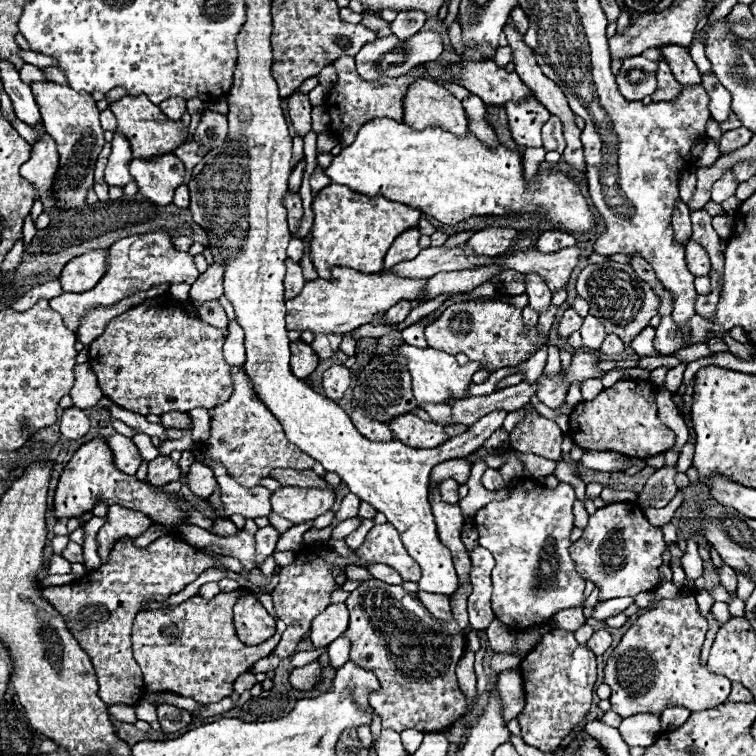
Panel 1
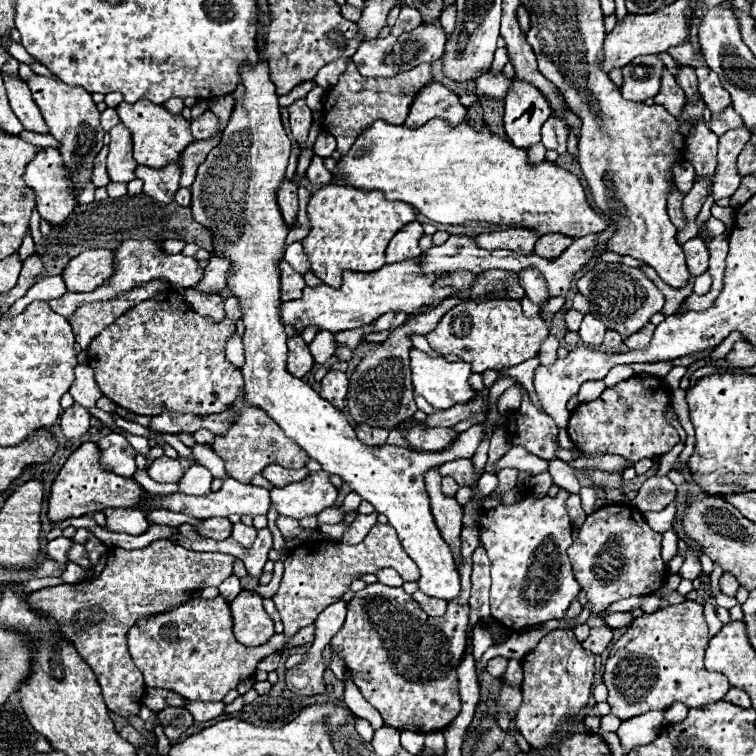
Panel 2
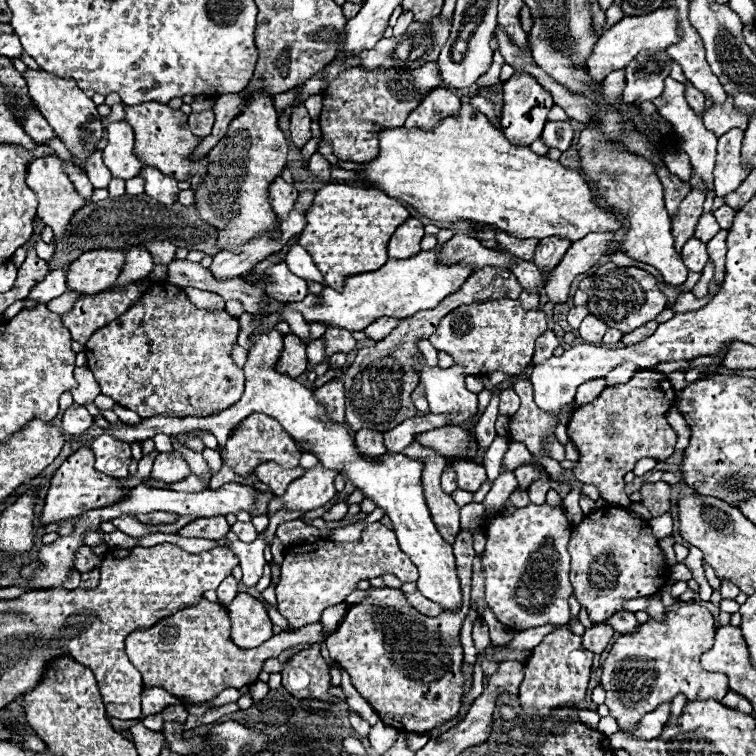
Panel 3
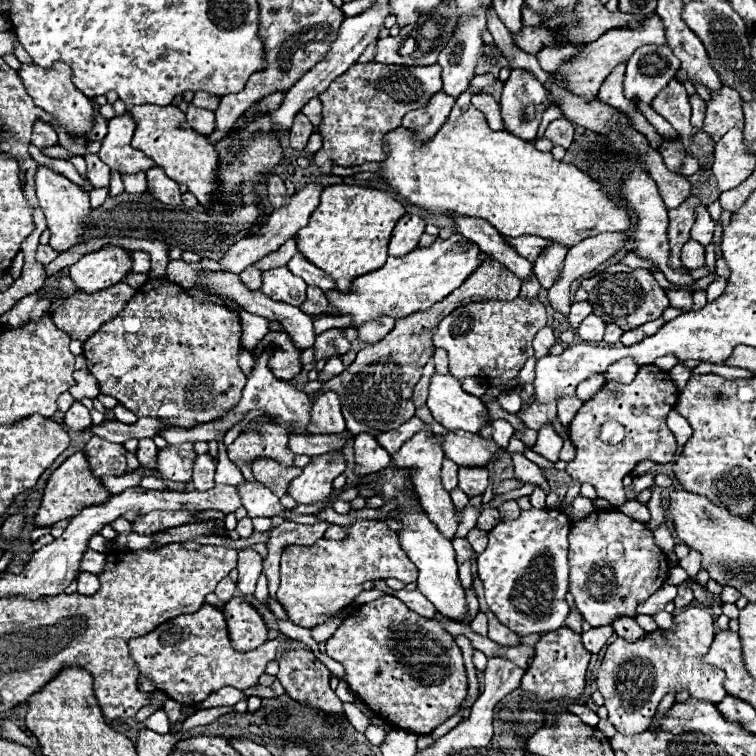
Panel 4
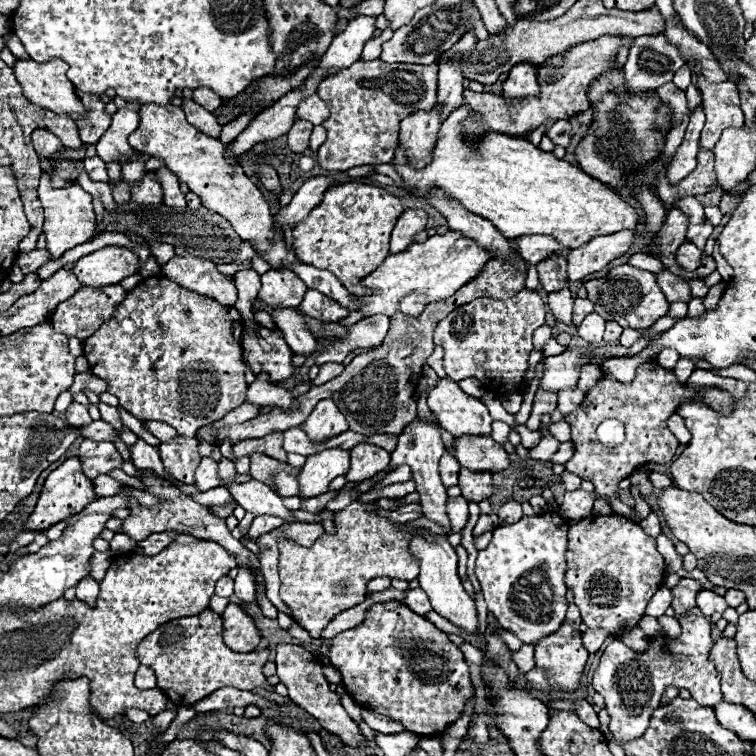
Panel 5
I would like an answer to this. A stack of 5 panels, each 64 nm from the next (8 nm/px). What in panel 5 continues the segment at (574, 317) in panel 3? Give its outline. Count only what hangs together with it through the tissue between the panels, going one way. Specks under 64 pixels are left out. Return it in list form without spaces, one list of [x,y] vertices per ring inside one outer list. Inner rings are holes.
[[[576,298],[572,324],[574,324],[574,326],[580,326],[580,322],[582,322],[592,310],[594,310],[594,304],[592,304],[588,298],[584,298],[584,300],[582,300],[582,298]]]

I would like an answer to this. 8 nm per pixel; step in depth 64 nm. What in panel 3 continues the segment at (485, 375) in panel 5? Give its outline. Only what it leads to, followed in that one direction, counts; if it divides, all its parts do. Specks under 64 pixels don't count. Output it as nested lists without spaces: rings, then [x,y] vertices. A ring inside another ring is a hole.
[[[488,300],[464,304],[446,314],[436,332],[430,336],[430,342],[438,352],[446,352],[456,360],[456,364],[462,364],[468,374],[474,374],[466,378],[466,386],[478,394],[484,390],[484,384],[476,374],[488,374],[496,370],[510,376],[520,374],[520,370],[532,362],[536,338],[542,336],[546,328],[546,316],[540,308],[524,312],[518,300]]]

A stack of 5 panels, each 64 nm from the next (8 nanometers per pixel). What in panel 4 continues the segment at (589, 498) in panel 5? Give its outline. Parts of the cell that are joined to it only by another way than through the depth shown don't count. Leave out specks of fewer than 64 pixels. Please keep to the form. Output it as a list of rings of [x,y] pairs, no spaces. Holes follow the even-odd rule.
[[[578,496],[574,502],[572,502],[572,518],[574,520],[582,520],[586,518],[588,514],[592,514],[596,508],[594,508],[594,502],[584,498],[584,496]]]

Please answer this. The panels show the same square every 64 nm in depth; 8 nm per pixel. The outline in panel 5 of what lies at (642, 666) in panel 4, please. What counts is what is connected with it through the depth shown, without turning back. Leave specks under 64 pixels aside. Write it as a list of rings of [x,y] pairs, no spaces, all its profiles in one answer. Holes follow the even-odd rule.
[[[684,614],[678,622],[682,626],[678,638],[654,636],[644,652],[628,648],[622,640],[612,640],[604,650],[592,686],[606,700],[606,710],[610,714],[608,726],[614,738],[630,742],[636,736],[642,736],[650,724],[650,714],[660,706],[660,698],[668,686],[690,690],[692,698],[702,706],[716,706],[722,702],[720,672],[708,660],[712,648],[710,620],[702,614]]]

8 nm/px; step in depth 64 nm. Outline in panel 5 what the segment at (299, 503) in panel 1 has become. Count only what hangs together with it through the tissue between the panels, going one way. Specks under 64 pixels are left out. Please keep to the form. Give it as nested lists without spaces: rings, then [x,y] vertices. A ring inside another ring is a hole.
[[[332,448],[306,458],[298,474],[298,496],[302,500],[328,492],[330,482],[350,470],[350,450]]]

